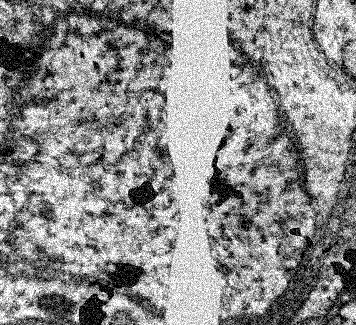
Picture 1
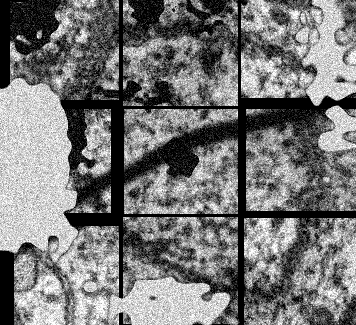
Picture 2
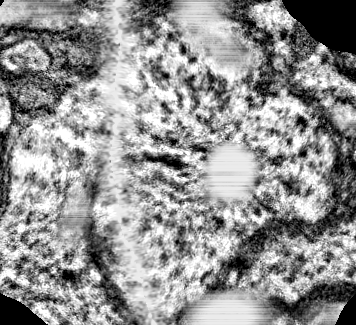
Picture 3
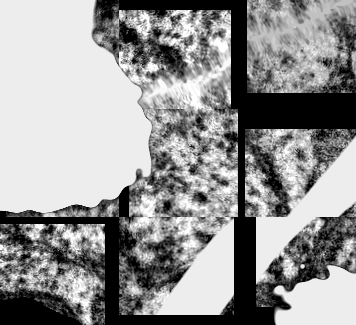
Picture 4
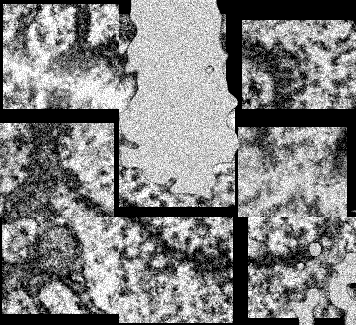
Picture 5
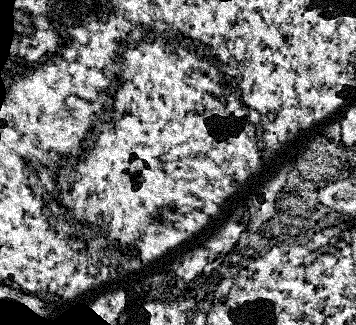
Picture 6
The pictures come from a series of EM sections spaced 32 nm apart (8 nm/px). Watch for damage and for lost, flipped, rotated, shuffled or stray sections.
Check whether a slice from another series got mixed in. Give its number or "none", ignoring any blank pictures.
none

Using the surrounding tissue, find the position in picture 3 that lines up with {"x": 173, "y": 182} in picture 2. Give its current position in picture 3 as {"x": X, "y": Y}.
{"x": 149, "y": 181}

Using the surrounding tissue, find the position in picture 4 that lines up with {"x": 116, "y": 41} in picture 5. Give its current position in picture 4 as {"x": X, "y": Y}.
{"x": 151, "y": 277}

